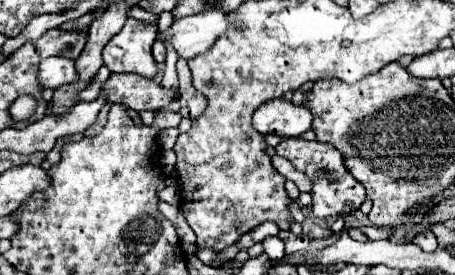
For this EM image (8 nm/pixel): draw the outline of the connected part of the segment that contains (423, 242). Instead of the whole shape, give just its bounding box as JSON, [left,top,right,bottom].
[413,231,437,251]

